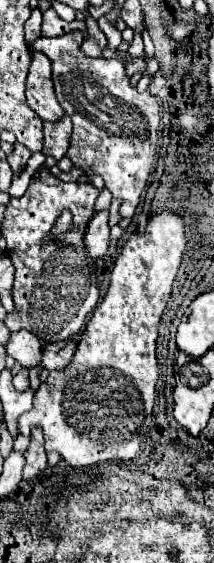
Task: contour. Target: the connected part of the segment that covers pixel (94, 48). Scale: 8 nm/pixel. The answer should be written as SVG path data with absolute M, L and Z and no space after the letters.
M87 17L85 23L87 23L87 29L89 29L89 39L83 41L81 49L83 49L83 53L85 53L87 57L103 59L103 51L105 51L105 47L107 47L107 39L105 39L105 35L99 31L95 19Z

